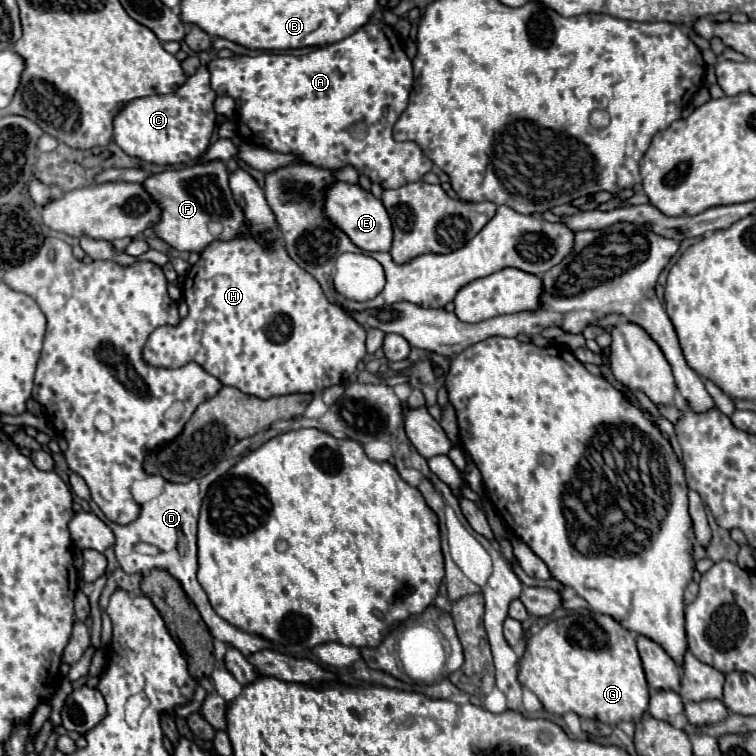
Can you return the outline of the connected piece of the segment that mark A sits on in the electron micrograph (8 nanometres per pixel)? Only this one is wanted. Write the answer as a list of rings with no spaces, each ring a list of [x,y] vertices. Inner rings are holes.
[[[368,23],[350,37],[300,57],[280,53],[262,53],[256,57],[232,55],[226,59],[214,57],[208,63],[208,71],[216,95],[228,95],[236,101],[236,133],[244,143],[266,147],[276,153],[292,153],[300,163],[330,171],[350,165],[372,183],[382,185],[382,189],[398,189],[420,181],[432,169],[432,161],[416,143],[398,143],[392,137],[392,127],[408,105],[414,75],[412,61],[402,51],[394,29],[386,23]],[[352,129],[358,129],[360,139],[352,137]]]

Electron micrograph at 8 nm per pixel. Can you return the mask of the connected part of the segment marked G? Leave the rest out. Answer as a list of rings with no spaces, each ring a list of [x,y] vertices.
[[[568,613],[562,619],[548,621],[538,633],[526,641],[526,651],[518,663],[518,681],[522,687],[538,695],[546,711],[564,715],[574,711],[580,717],[596,719],[616,727],[620,721],[638,721],[648,707],[648,683],[636,651],[636,633],[624,629],[610,615],[600,613]]]

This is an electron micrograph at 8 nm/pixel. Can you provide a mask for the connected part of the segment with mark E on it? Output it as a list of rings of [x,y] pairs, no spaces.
[[[338,181],[328,187],[326,195],[326,217],[336,223],[354,245],[358,245],[362,251],[388,251],[392,245],[392,223],[390,217],[382,205],[380,199],[376,199],[372,193],[362,191],[360,185],[348,185],[344,181]]]

